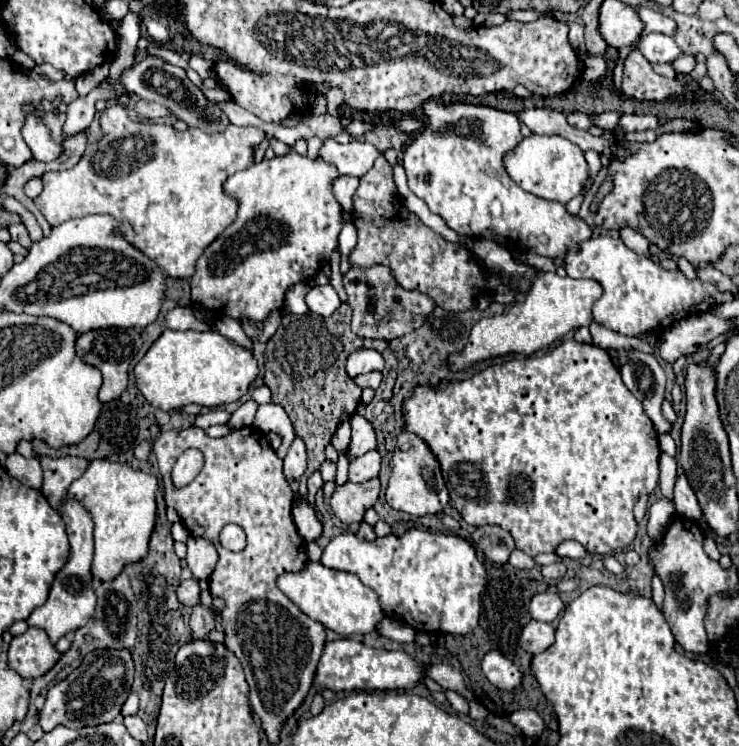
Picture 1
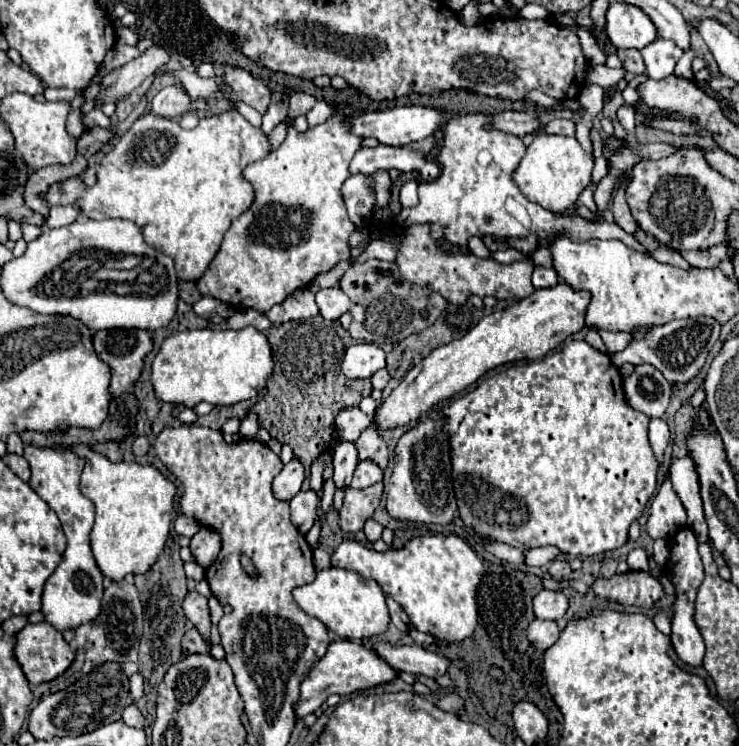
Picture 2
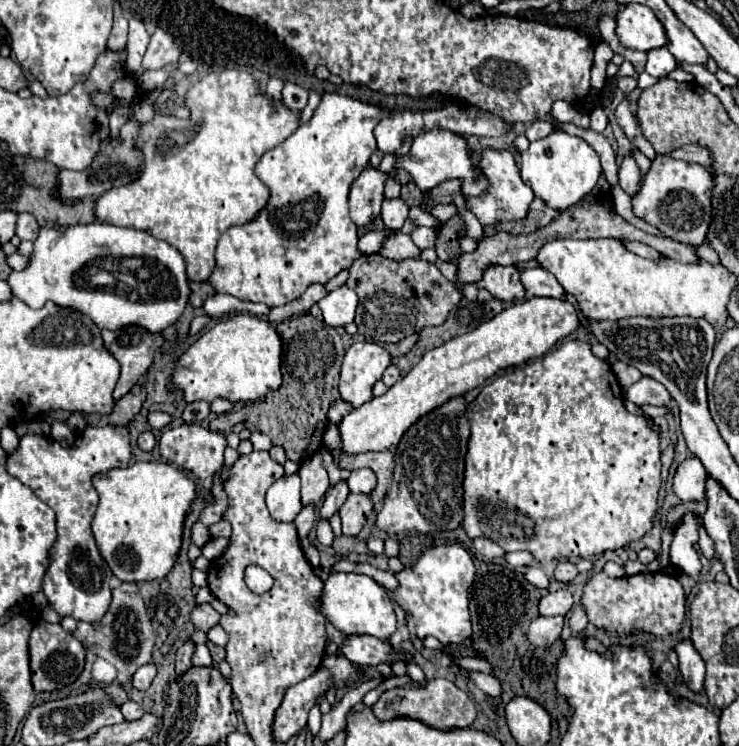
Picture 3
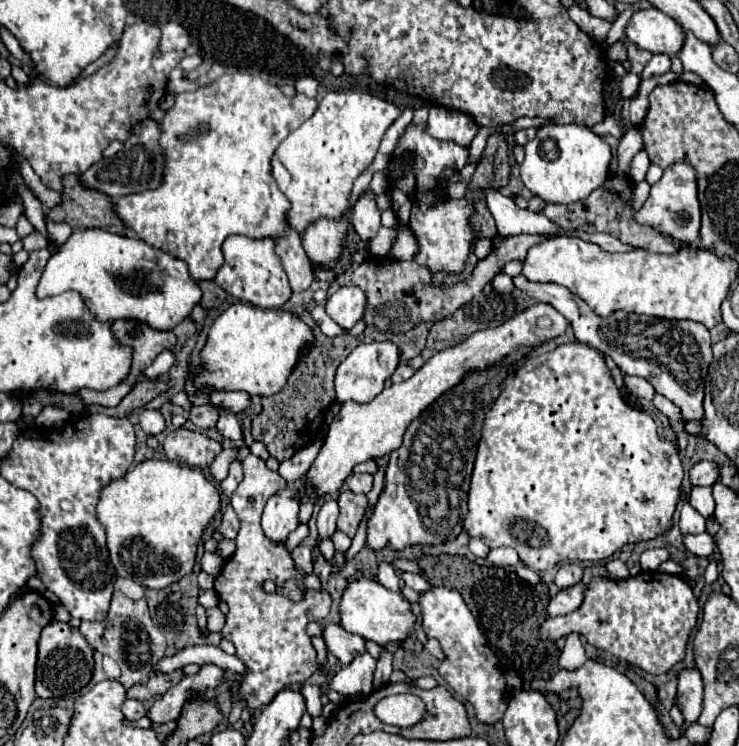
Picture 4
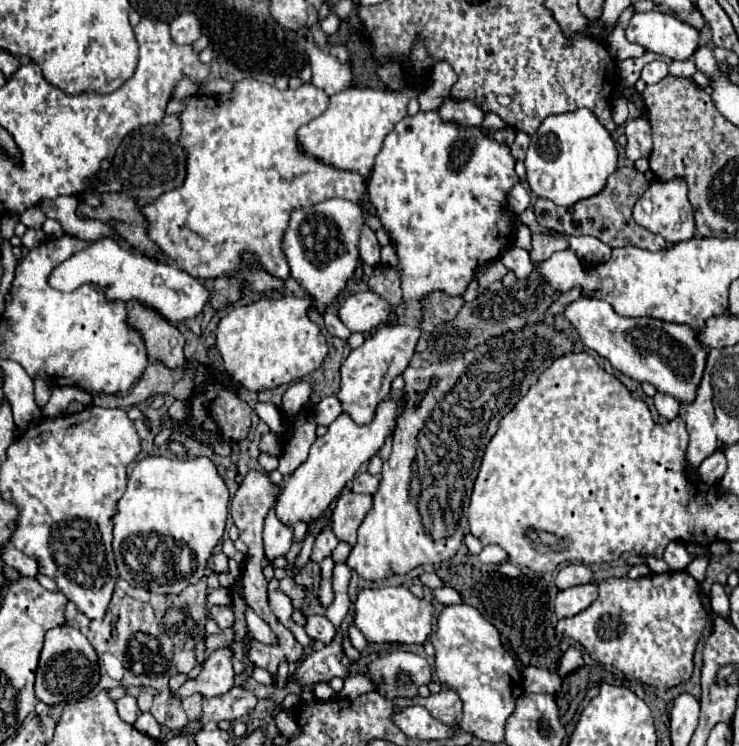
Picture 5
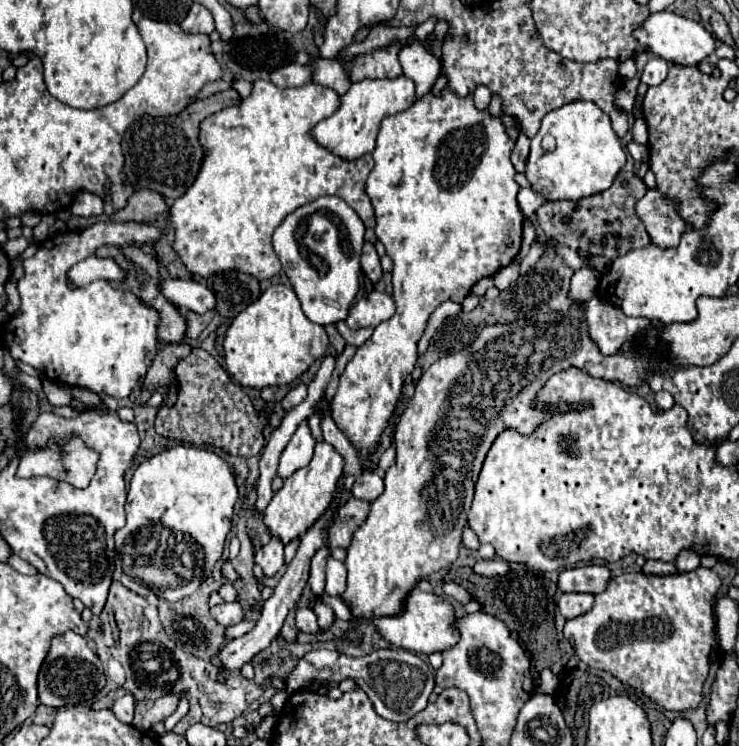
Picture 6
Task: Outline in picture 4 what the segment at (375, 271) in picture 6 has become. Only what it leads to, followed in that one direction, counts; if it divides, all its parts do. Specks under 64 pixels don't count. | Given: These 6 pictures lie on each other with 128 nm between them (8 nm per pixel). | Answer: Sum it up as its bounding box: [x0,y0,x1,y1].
[352,188,380,240]

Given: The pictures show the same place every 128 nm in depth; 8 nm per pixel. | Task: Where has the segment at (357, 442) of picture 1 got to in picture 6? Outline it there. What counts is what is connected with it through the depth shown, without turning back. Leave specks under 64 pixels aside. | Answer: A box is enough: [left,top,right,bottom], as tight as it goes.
[310,544,330,596]

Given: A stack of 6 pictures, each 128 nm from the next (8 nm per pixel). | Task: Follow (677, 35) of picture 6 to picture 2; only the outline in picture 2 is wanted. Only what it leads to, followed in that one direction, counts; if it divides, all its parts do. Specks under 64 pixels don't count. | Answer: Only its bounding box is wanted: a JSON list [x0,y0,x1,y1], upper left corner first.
[606,2,656,50]

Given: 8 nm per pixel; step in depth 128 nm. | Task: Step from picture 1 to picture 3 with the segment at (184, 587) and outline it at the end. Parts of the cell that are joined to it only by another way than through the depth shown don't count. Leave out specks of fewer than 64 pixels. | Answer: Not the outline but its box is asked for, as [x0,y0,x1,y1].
[190,604,220,666]

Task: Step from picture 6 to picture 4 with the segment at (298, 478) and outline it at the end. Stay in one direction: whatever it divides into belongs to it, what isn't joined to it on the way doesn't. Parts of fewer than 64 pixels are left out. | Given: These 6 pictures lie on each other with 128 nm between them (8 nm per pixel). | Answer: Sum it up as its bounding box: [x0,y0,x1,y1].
[306,304,570,496]

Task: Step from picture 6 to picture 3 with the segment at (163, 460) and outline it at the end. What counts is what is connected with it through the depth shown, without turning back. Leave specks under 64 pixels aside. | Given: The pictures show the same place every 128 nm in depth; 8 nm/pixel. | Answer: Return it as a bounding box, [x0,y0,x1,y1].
[92,462,196,582]

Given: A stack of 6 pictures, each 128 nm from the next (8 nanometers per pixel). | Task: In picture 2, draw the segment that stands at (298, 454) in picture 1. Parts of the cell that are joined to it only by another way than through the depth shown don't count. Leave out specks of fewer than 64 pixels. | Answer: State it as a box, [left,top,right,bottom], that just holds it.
[274,456,304,500]

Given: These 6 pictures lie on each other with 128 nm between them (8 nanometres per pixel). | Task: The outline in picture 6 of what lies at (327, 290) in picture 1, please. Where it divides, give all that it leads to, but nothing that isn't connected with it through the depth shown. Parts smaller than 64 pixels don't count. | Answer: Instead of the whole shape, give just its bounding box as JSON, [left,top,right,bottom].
[346,292,396,328]

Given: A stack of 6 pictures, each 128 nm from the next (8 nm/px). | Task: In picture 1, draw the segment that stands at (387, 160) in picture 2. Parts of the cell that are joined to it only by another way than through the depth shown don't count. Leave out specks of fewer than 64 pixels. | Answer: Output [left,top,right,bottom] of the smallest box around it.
[318,140,382,176]

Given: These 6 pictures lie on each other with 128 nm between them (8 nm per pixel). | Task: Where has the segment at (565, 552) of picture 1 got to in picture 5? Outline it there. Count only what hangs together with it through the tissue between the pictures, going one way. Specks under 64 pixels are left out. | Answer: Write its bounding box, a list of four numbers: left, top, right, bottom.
[480,546,508,564]

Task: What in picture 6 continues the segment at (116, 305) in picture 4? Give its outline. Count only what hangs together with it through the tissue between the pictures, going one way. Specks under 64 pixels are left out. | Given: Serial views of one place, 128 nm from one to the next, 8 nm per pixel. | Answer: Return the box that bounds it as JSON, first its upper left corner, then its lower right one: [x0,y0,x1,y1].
[68,256,216,314]

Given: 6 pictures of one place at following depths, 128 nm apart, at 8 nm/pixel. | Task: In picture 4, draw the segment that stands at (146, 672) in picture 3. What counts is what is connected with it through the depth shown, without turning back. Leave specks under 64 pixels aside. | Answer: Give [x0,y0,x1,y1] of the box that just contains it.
[154,646,246,674]

